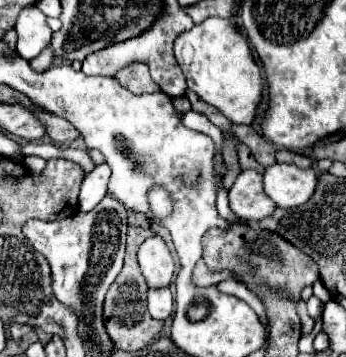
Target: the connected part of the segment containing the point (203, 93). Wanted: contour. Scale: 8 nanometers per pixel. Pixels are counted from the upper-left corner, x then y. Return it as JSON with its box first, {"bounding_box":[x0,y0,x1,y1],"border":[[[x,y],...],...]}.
{"bounding_box":[175,17,263,123],"border":[[[211,17],[179,35],[175,41],[175,57],[189,89],[195,91],[205,103],[219,109],[231,123],[253,123],[255,111],[263,97],[263,79],[245,35],[239,33],[229,19]]]}

